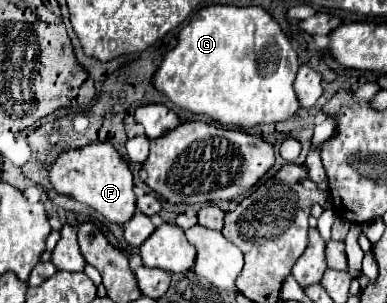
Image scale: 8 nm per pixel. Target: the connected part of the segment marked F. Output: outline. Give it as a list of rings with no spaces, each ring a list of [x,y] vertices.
[[[92,142],[82,148],[64,150],[56,156],[52,164],[46,166],[48,182],[52,188],[62,194],[70,196],[76,202],[82,202],[102,214],[106,220],[124,224],[136,210],[136,196],[134,196],[134,182],[128,164],[118,156],[110,142]]]

